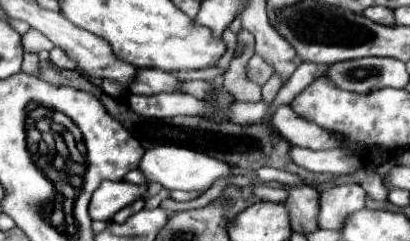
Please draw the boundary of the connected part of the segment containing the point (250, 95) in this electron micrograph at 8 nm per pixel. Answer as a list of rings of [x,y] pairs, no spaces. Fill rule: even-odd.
[[[246,30],[240,32],[238,40],[242,40],[246,44],[244,52],[238,58],[232,58],[230,68],[226,70],[226,74],[222,76],[222,86],[226,86],[226,90],[236,98],[236,100],[244,100],[244,102],[258,102],[262,98],[260,94],[260,86],[254,84],[252,80],[246,78],[246,64],[248,60],[254,56],[254,36]]]

